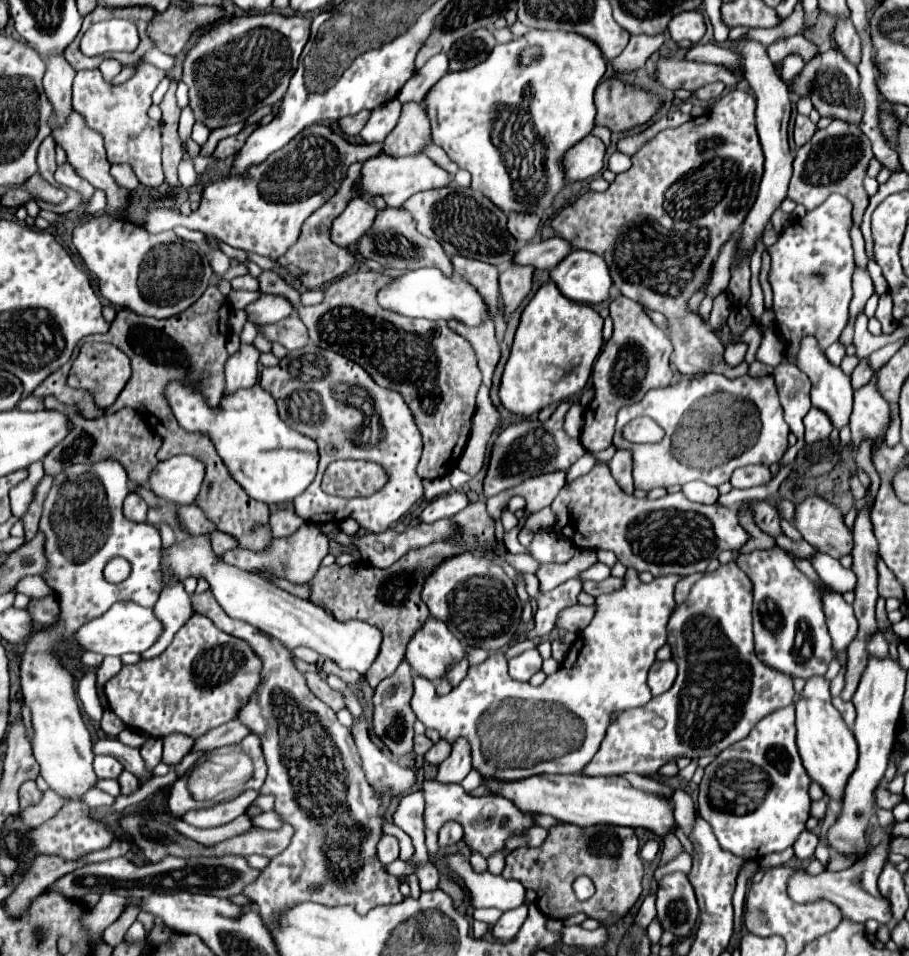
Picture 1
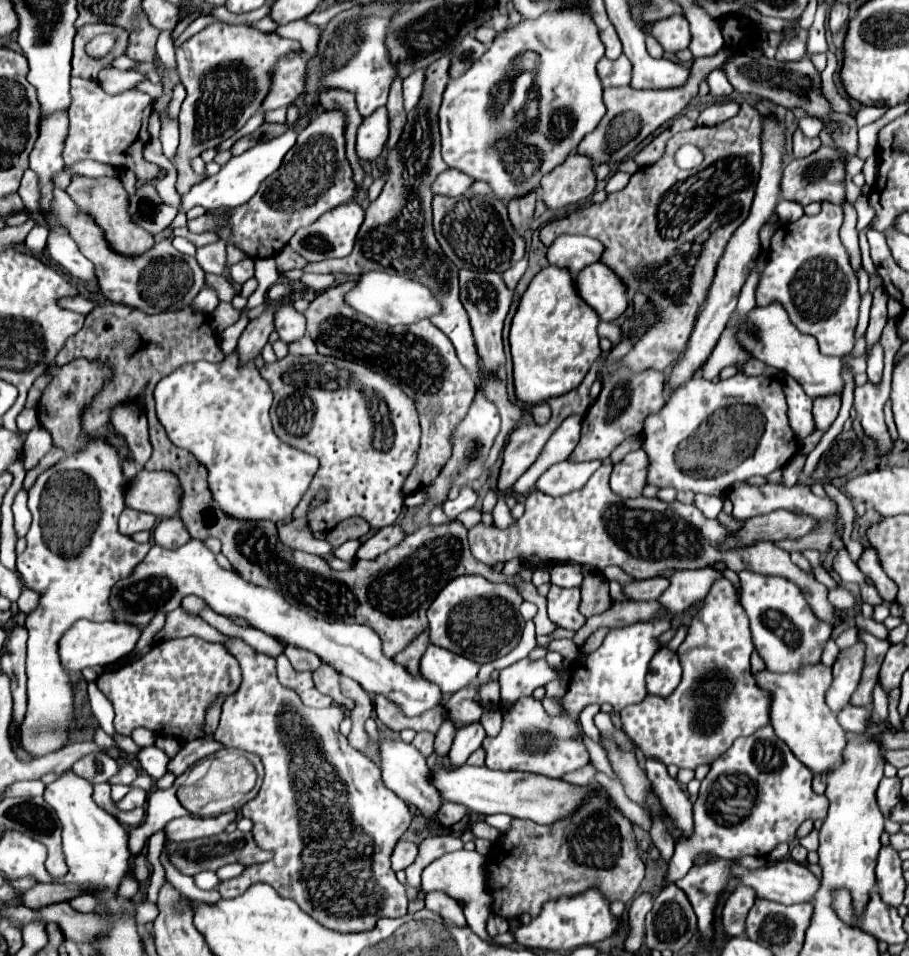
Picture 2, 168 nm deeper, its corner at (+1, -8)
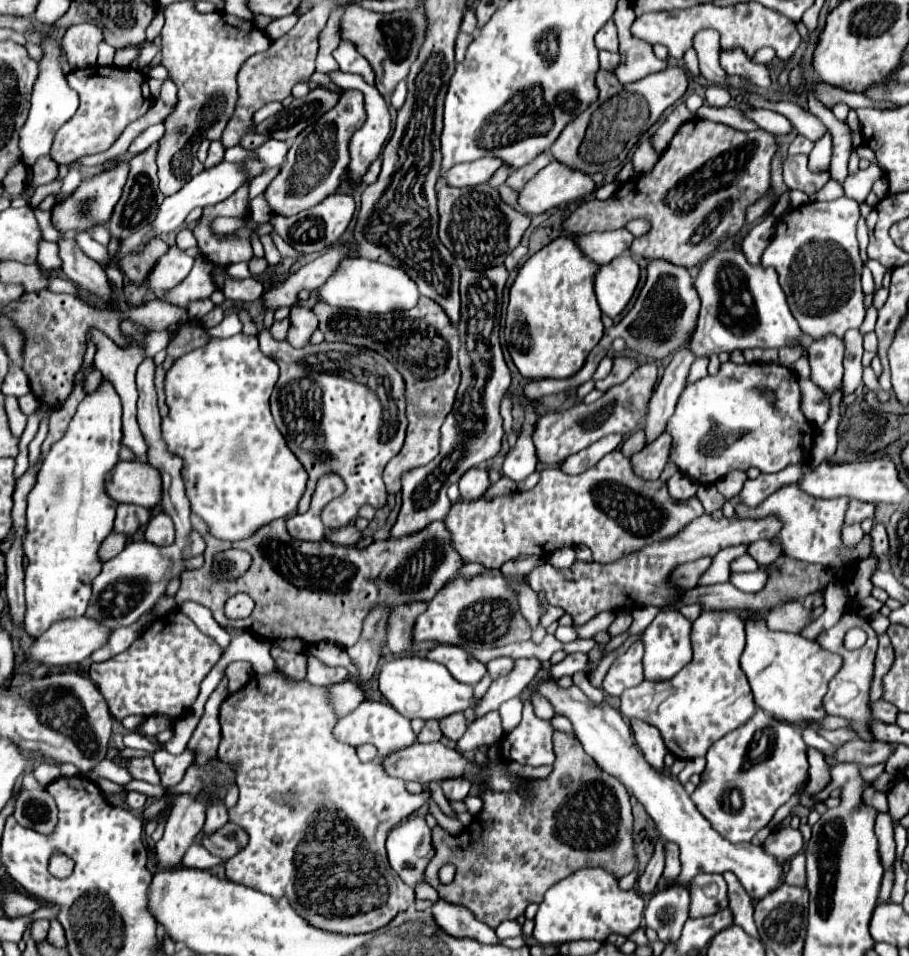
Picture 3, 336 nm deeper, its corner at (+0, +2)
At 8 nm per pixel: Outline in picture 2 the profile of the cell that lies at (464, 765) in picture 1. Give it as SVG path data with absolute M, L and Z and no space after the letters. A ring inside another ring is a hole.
M472 722L468 726L464 726L462 730L456 732L456 738L454 738L454 744L452 744L452 750L450 750L450 762L452 766L462 766L466 764L468 756L480 748L482 740L486 738L484 734L484 728L480 722Z

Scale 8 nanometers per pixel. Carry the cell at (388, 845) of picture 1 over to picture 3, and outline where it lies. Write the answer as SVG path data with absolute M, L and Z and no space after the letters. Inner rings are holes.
M409 818L395 826L387 838L387 854L391 868L405 884L423 880L423 870L433 856L431 830L423 818Z

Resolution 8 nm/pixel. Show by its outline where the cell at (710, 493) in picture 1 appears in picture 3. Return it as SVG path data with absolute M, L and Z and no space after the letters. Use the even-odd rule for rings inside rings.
M713 484L711 486L699 486L697 498L701 500L707 514L711 514L713 510L719 510L723 506L723 502L725 502L725 498L717 492L717 488Z

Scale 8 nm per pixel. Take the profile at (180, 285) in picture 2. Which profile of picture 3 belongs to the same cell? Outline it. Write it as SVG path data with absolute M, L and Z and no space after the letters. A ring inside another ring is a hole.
M169 246L169 250L157 260L153 270L149 272L145 282L147 288L153 294L161 294L175 288L179 282L183 282L183 278L187 278L193 268L193 262L195 260L183 250L179 250L177 246Z

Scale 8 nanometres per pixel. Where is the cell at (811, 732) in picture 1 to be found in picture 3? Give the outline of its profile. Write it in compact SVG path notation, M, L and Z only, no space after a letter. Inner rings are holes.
M763 620L745 622L747 646L741 656L741 670L747 674L751 690L755 694L755 704L769 712L773 718L807 728L811 724L821 724L827 716L823 708L823 696L833 674L841 666L839 654L833 654L817 640L809 640L797 634L783 634L767 630Z

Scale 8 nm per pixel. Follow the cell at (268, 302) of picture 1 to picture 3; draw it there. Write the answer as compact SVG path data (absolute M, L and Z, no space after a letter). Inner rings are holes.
M291 306L289 312L289 332L287 332L287 342L291 346L305 346L313 334L313 330L317 328L317 318L311 310L307 310L305 306Z

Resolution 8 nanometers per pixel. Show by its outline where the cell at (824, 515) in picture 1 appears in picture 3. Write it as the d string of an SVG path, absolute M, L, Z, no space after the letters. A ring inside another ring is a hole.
M771 514L759 520L741 520L741 518L721 518L715 520L711 516L697 518L679 534L679 538L671 538L671 542L657 542L655 546L645 546L633 558L621 558L611 564L597 562L575 562L569 570L555 570L551 564L541 564L533 572L529 572L527 582L533 590L543 590L549 604L563 608L571 614L575 624L585 624L593 616L603 610L619 610L619 608L635 608L635 606L659 606L663 608L669 602L675 602L679 590L667 582L669 572L683 562L697 560L701 556L715 556L719 550L727 546L751 544L757 540L771 540L779 534L783 522Z

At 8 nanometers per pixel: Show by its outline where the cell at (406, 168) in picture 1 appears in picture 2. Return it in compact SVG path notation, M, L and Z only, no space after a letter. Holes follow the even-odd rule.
M448 168L446 172L442 172L434 184L432 184L432 192L434 194L442 194L442 196L460 196L464 192L470 190L470 186L476 180L472 176L466 176L462 170L458 168Z

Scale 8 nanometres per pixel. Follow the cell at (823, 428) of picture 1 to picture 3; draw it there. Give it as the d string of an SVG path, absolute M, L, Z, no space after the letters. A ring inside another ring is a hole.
M835 336L823 338L823 342L811 342L811 350L807 350L811 382L815 382L827 396L835 390L843 392L843 352L843 340Z

